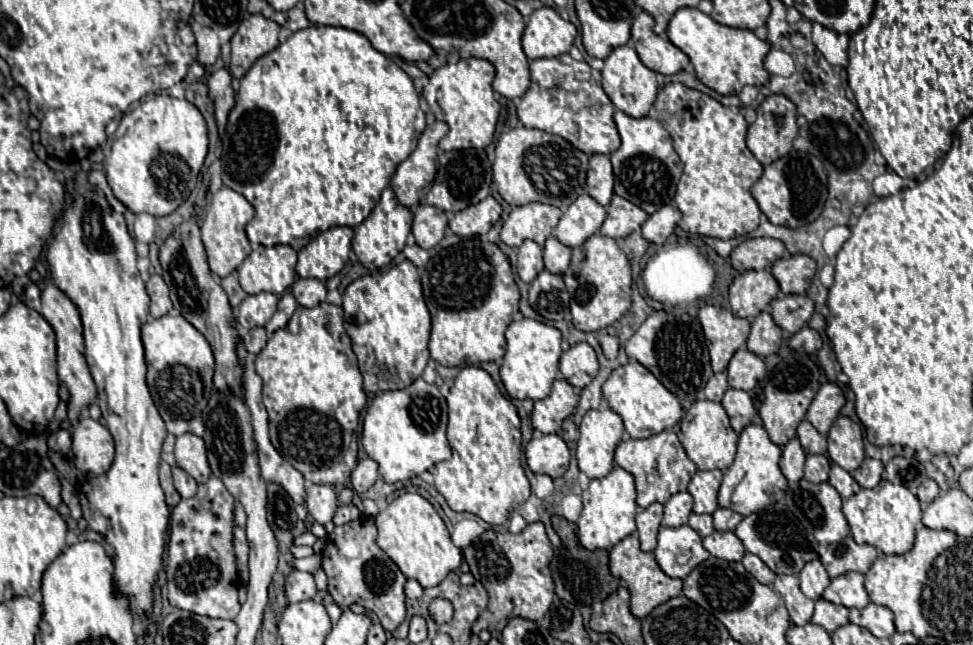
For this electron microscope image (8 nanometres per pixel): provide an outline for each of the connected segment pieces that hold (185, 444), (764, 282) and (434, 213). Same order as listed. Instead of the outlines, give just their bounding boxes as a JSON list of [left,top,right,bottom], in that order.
[[174,434,210,484],[730,270,780,316],[412,204,448,250]]

